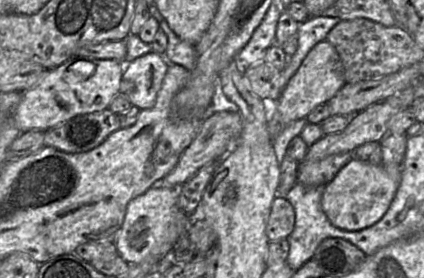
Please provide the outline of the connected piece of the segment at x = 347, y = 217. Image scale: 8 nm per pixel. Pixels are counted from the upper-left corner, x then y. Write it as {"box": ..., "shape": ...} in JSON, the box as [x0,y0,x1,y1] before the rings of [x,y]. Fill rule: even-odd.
{"box":[321,158,402,231],"shape":[[[353,158],[323,191],[321,207],[329,221],[346,231],[359,231],[378,222],[387,212],[401,181],[402,165],[374,165]]]}

